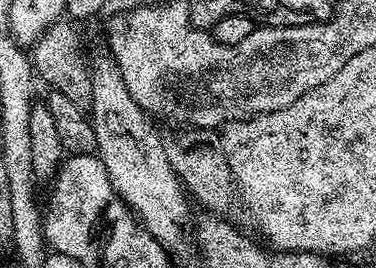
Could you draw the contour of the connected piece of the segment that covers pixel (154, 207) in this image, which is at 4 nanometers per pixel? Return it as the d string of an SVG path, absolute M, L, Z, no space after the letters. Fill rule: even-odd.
M109 60L92 71L93 101L91 121L97 141L96 155L107 168L107 176L125 205L157 243L176 252L185 242L185 229L190 229L190 201L176 172L167 160L165 138L156 130L154 119L145 113L131 96L119 68Z

